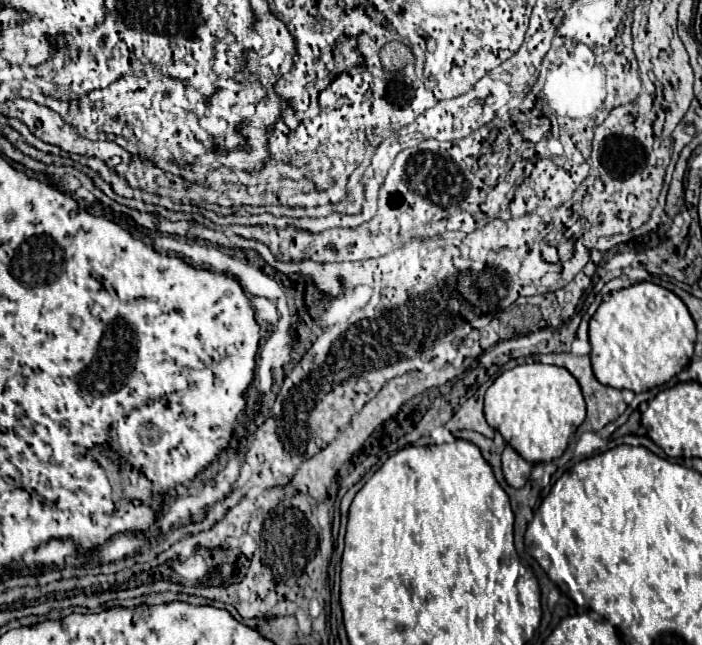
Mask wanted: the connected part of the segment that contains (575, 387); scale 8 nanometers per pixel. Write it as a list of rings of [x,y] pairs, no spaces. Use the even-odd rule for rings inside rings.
[[[525,363],[501,373],[495,383],[485,393],[485,419],[487,423],[503,435],[503,439],[527,459],[527,463],[549,463],[563,455],[567,449],[569,437],[585,419],[585,401],[577,379],[563,367],[543,365],[543,363]]]

